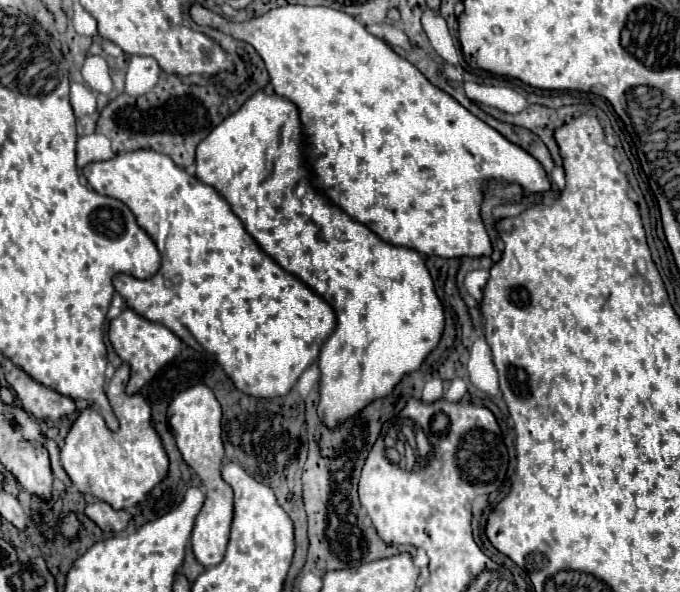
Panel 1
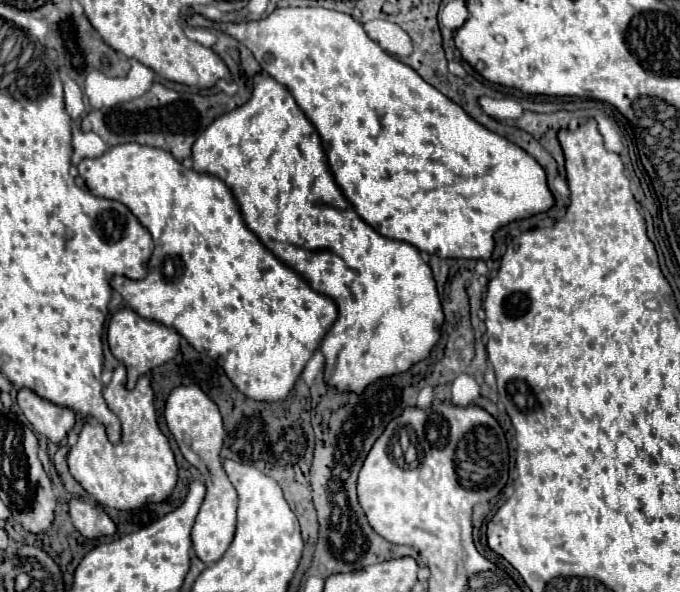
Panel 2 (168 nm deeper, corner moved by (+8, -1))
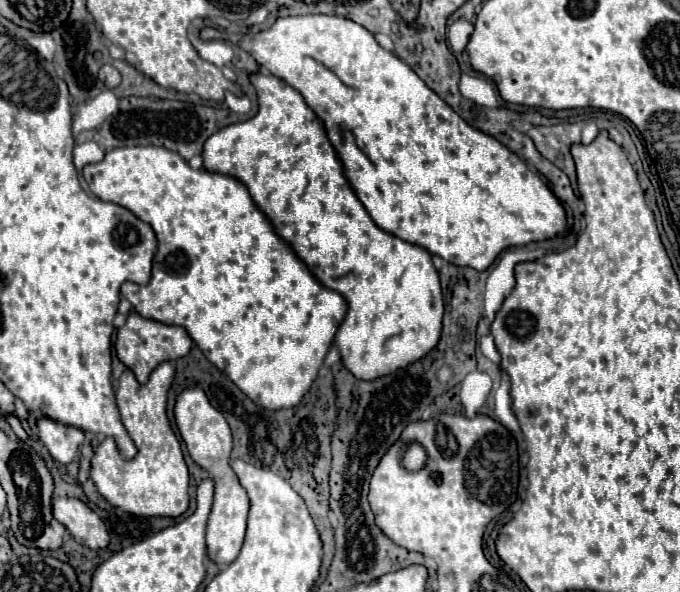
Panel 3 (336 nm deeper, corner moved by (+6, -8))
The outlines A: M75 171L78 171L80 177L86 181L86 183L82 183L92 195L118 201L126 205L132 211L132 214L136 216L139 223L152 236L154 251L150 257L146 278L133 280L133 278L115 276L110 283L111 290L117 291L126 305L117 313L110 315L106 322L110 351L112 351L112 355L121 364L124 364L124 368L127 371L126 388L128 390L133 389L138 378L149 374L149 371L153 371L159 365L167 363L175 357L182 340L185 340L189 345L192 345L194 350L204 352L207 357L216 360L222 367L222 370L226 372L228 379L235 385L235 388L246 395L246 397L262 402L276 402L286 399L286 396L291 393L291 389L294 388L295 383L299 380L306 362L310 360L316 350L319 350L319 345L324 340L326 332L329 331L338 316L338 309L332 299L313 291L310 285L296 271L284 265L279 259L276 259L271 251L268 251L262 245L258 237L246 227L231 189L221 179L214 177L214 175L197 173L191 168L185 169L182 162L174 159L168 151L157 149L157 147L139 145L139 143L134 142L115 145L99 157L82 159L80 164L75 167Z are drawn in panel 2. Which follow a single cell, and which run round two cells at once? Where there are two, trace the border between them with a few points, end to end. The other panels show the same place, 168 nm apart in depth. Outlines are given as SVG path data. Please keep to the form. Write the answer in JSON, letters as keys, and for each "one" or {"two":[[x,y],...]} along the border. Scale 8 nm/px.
{"A":{"two":[[125,306],[131,307],[144,318],[156,320],[171,327],[182,339]]}}

